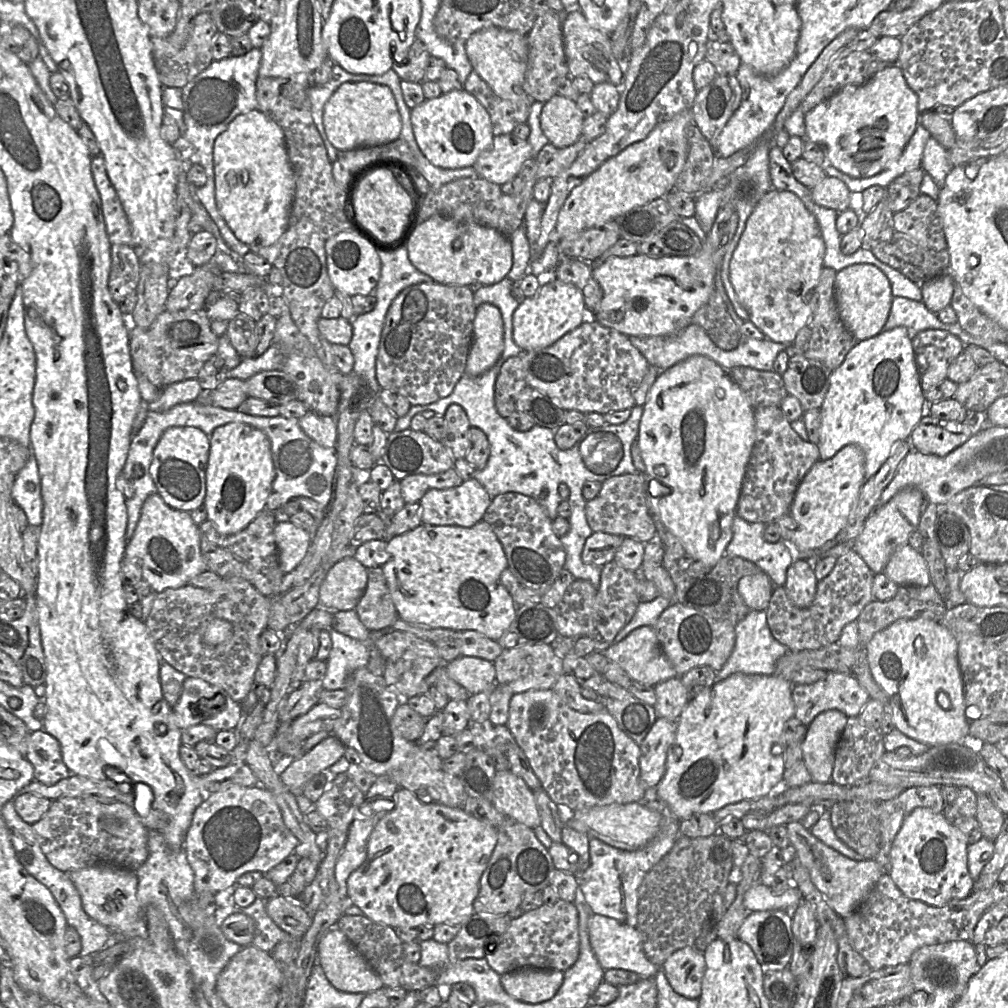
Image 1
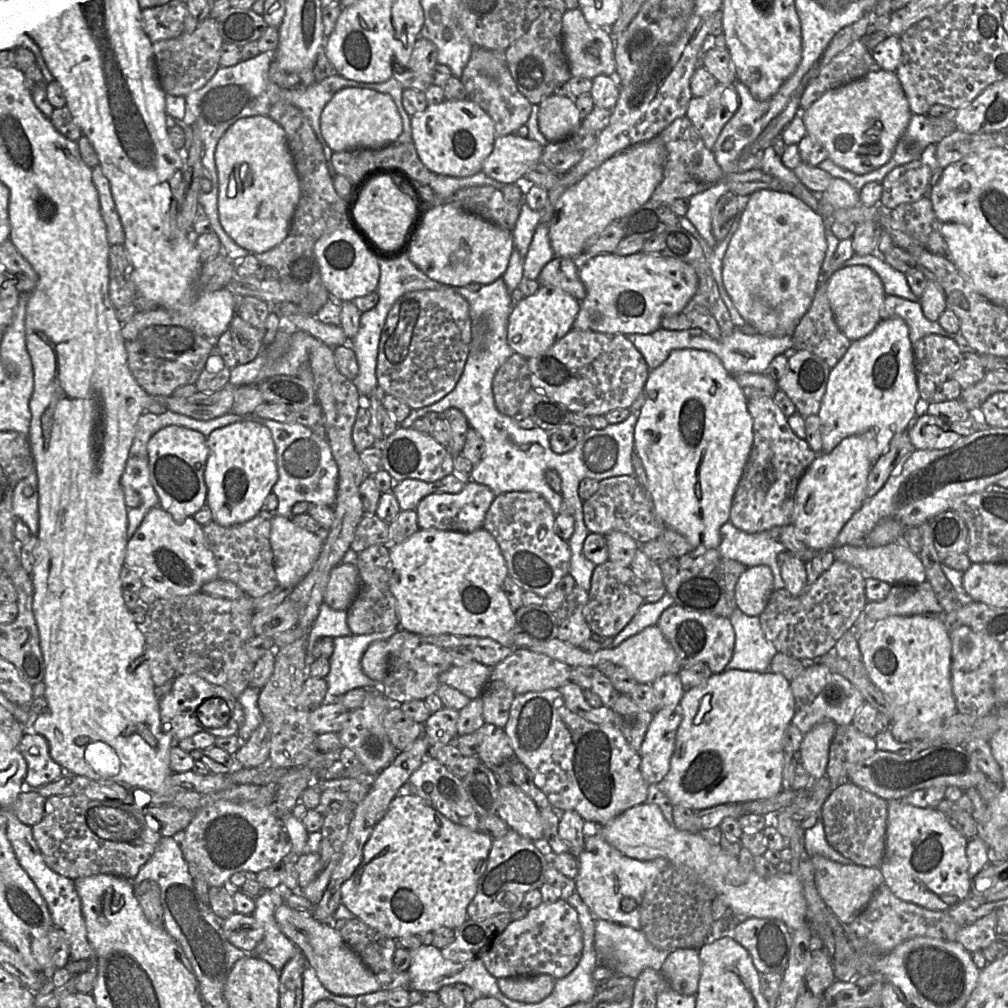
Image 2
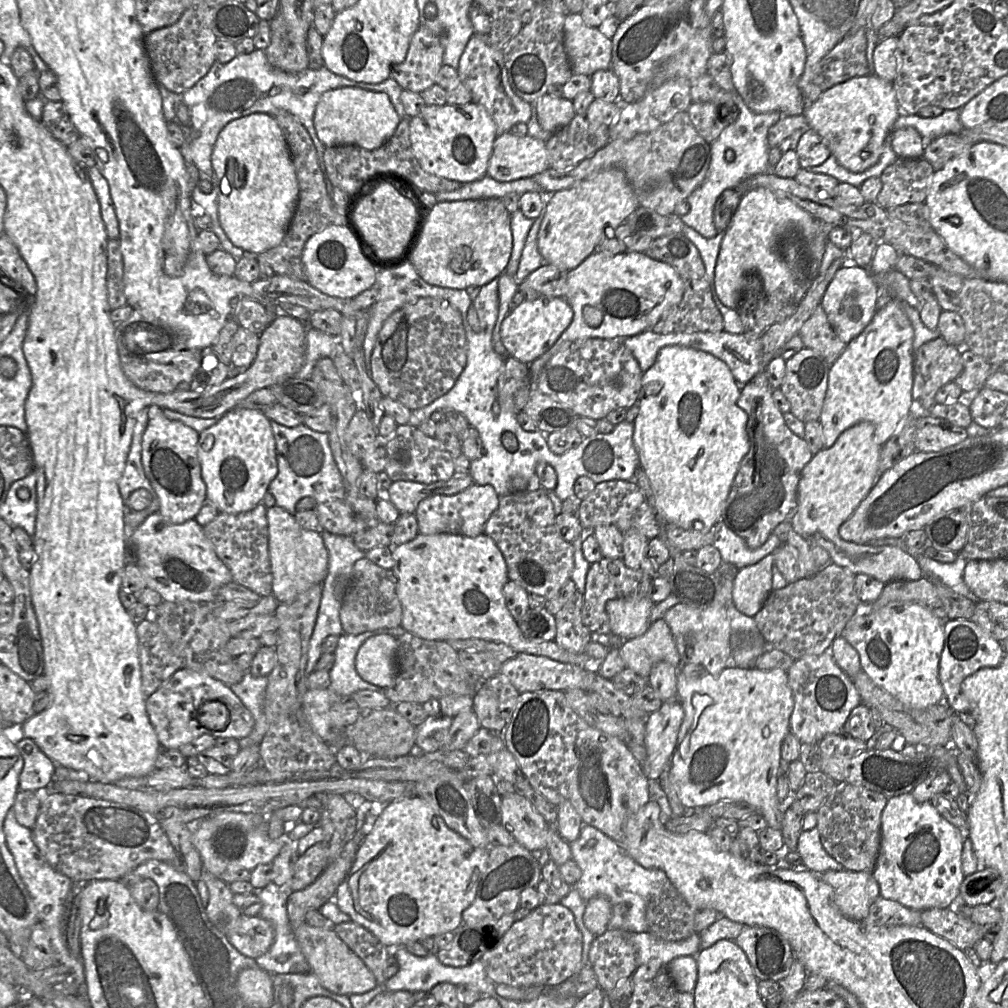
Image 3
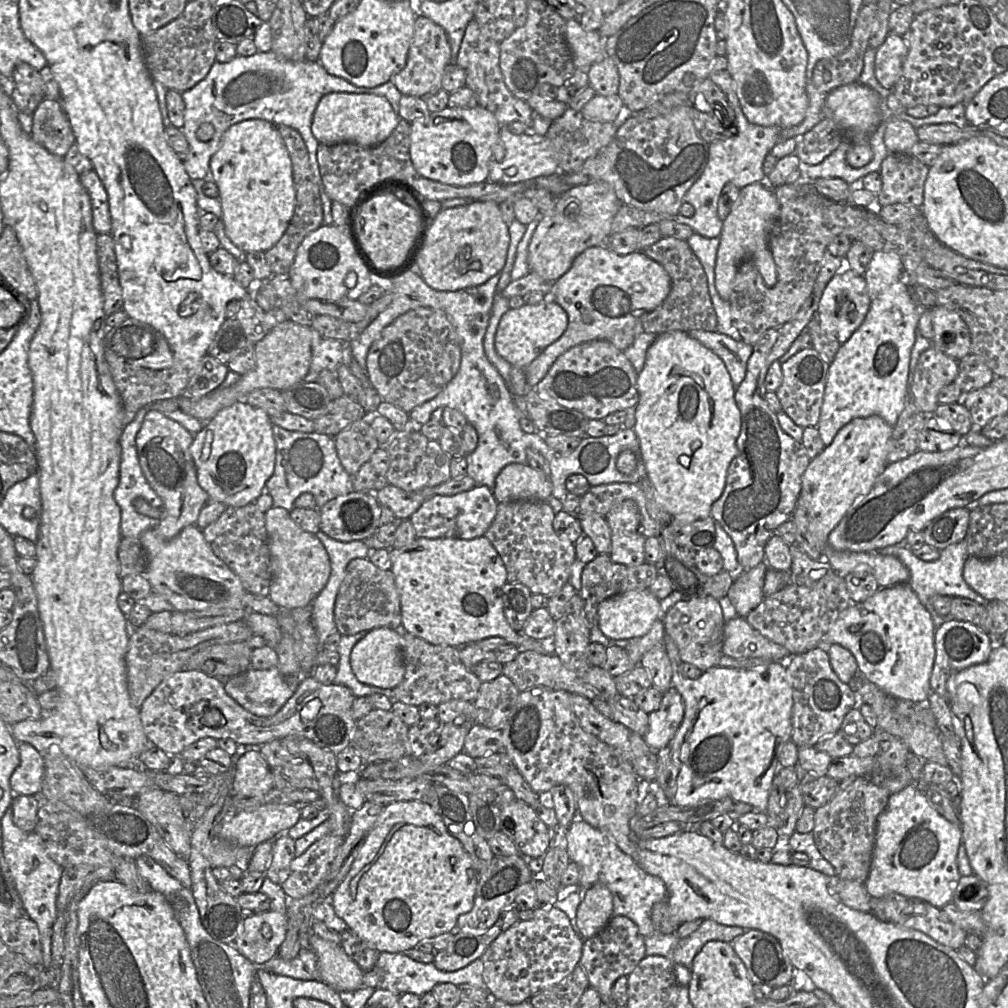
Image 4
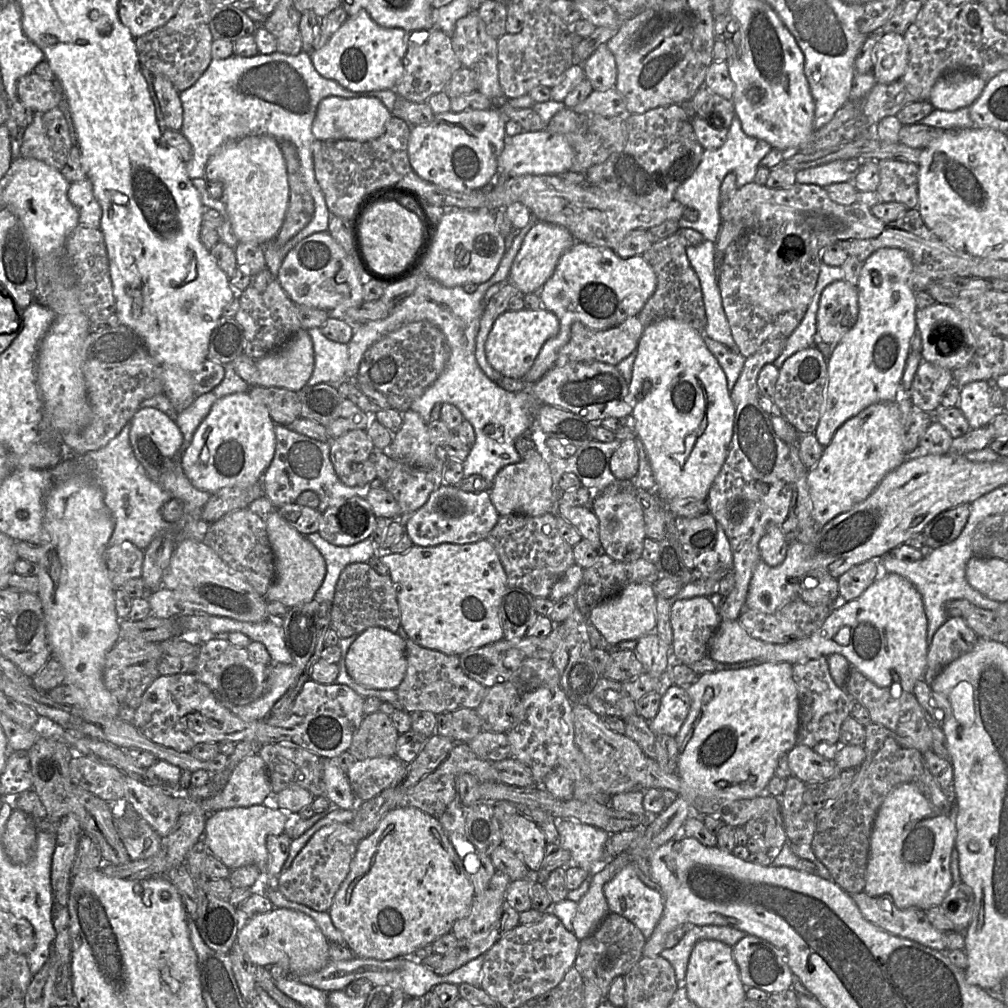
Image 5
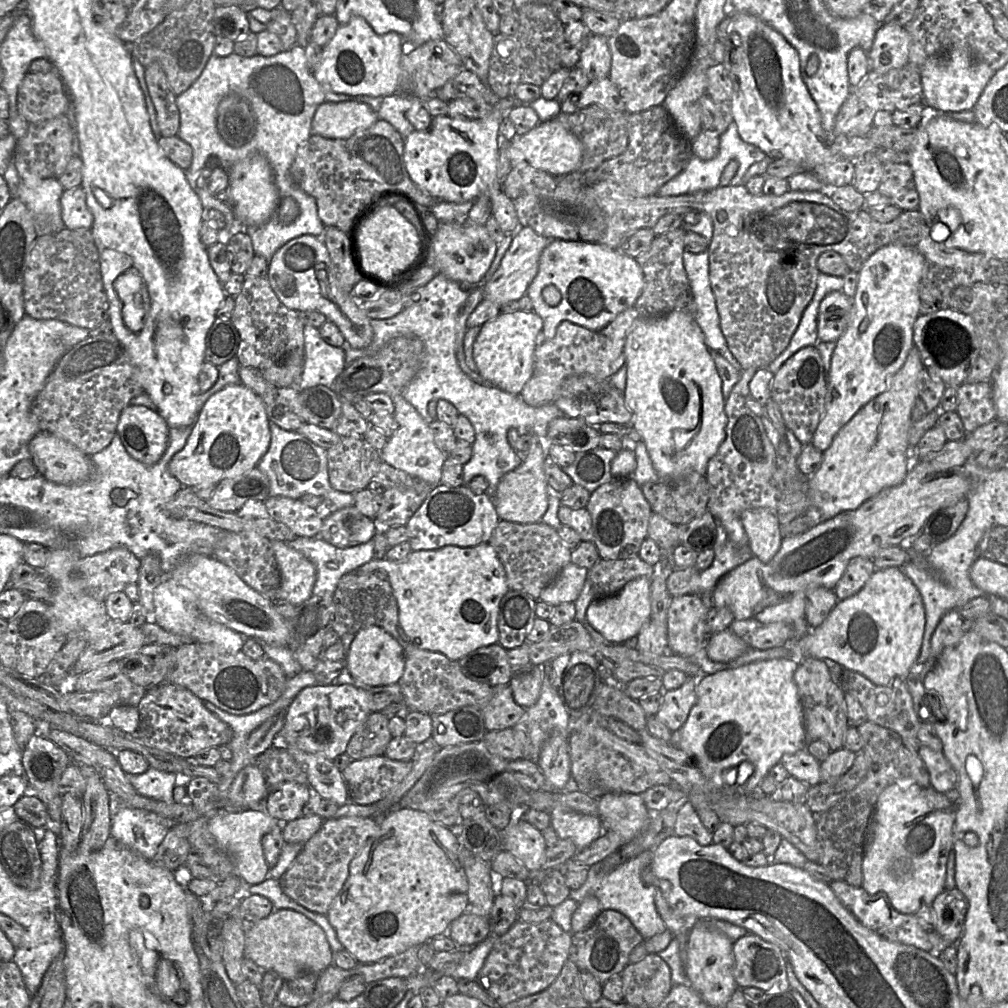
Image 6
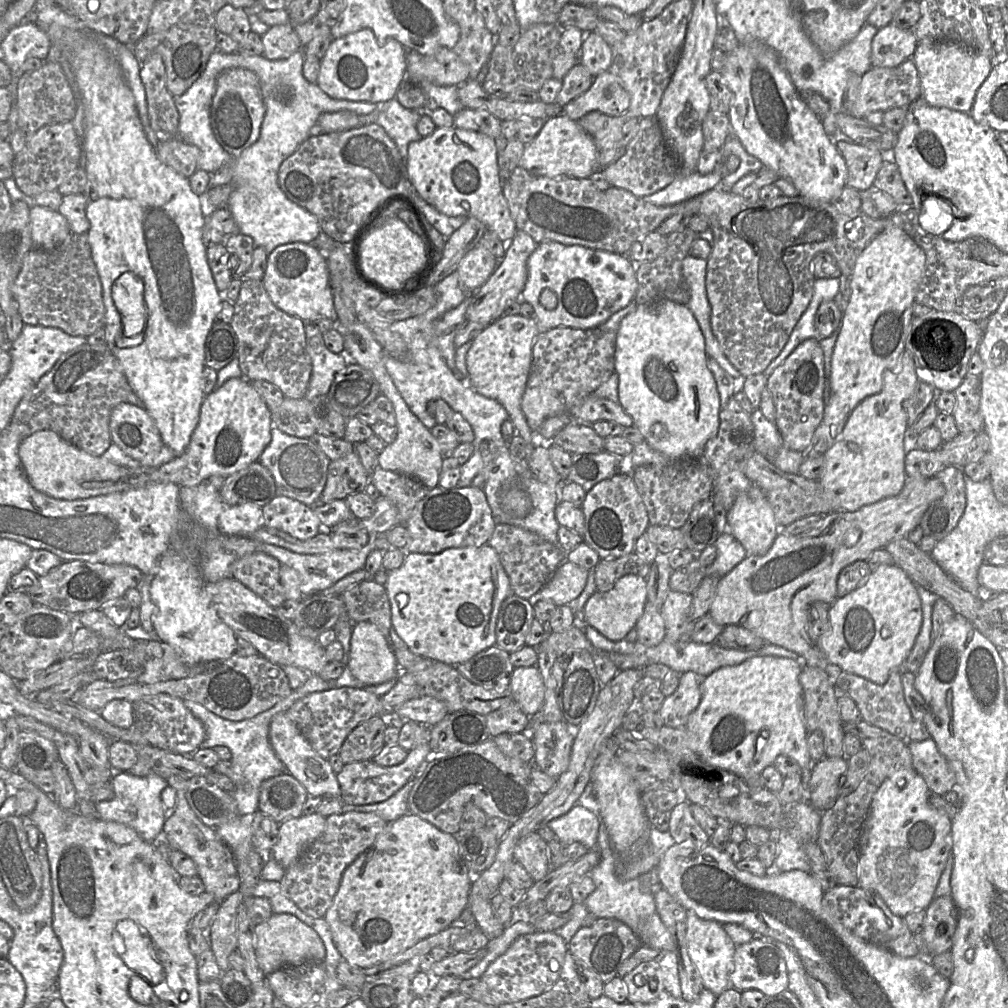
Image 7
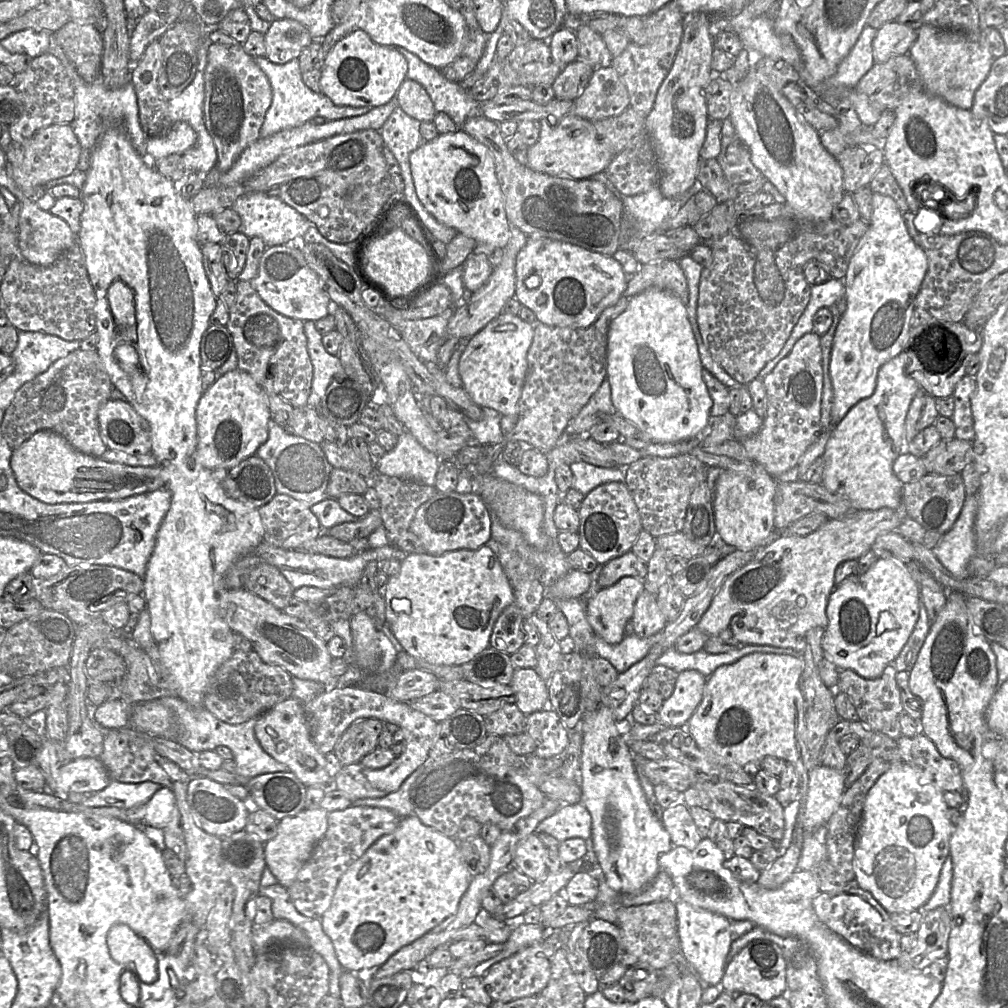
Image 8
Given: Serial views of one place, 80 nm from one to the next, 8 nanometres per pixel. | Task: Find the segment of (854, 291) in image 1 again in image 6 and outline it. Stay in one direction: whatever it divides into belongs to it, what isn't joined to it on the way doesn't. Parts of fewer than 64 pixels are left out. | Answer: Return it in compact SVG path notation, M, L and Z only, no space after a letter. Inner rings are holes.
M832 291L821 300L817 316L818 341L839 339L850 322L852 306L852 298L842 291Z

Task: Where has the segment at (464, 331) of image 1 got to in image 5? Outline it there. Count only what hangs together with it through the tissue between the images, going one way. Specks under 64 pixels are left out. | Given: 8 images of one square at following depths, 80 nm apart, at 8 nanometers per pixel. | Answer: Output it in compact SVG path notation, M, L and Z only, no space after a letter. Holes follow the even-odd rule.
M428 321L408 323L386 334L366 350L355 382L381 392L391 408L403 413L440 376L449 355L446 337L437 326Z

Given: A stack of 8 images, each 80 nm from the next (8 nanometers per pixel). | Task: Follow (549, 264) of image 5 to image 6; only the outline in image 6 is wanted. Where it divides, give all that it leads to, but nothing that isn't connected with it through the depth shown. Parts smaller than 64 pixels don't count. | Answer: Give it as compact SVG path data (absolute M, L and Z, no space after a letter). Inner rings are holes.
M530 227L521 228L503 258L500 267L483 288L484 300L503 307L510 301L520 300L526 295L530 284L539 271L541 254L551 241L551 239L537 234Z

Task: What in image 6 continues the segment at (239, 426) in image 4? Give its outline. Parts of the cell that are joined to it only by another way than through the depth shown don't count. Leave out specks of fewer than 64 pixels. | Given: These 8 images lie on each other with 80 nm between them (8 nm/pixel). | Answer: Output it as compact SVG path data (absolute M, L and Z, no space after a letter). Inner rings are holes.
M242 383L228 385L222 390L213 394L205 402L204 406L199 411L195 423L193 424L191 435L189 436L185 447L179 453L177 453L169 463L169 472L184 486L183 488L197 489L197 488L207 487L210 485L217 485L224 479L237 477L257 467L261 459L267 453L270 443L271 443L270 420L267 414L263 398L259 396L257 393L255 393L253 390L251 390L250 388L243 385Z

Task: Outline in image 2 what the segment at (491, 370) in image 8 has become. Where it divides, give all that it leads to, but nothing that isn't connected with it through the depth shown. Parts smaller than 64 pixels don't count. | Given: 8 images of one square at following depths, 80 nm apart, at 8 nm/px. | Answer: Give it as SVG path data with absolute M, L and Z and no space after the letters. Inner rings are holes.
M540 286L532 296L518 302L509 316L507 341L513 351L526 359L537 356L559 341L572 328L580 300L555 286Z

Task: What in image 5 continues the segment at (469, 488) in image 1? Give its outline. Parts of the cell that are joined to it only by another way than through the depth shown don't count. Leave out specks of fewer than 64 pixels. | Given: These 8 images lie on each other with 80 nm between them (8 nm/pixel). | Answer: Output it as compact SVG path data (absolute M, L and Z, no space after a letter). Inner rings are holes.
M443 483L427 501L409 517L405 517L405 531L414 545L435 546L441 543L465 544L486 539L496 525L499 513L486 490L466 492L456 485Z

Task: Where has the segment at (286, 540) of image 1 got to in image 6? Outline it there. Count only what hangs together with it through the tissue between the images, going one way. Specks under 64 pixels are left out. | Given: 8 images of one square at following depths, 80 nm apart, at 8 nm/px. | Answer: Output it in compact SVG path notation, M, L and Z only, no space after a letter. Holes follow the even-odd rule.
M271 542L281 575L281 585L276 599L285 599L293 605L300 604L313 595L315 566L287 542Z

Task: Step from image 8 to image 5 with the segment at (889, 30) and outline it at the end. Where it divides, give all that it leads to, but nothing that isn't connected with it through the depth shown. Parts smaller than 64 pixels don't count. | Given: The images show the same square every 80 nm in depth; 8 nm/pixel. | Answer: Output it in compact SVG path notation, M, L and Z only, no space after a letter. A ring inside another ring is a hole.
M884 33L873 50L872 72L878 83L890 84L901 79L909 61L909 47L903 35Z

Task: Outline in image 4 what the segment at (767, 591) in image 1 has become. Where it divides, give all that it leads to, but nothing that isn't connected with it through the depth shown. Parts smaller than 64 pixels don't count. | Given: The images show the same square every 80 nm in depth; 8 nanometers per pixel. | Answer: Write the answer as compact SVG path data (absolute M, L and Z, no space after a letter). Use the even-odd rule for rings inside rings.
M764 561L749 571L742 572L733 581L727 597L741 617L746 617L765 598L763 585L769 566Z

